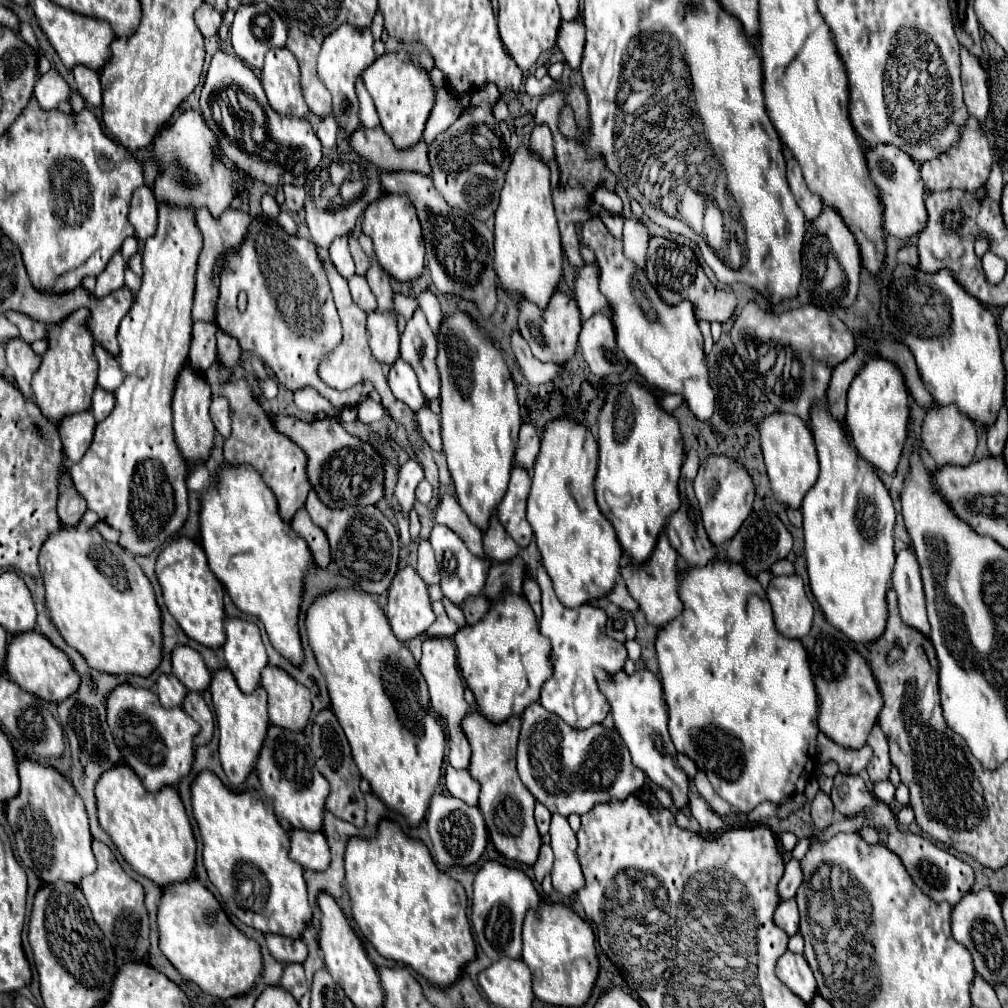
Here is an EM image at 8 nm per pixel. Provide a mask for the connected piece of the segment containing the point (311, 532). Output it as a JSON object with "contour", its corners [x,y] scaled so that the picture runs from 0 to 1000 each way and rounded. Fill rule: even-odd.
{"contour":[[[289,521],[289,523],[297,533],[305,537],[313,559],[316,563],[324,563],[328,557],[328,551],[326,551],[326,537],[324,537],[322,527],[316,525],[314,521]]]}

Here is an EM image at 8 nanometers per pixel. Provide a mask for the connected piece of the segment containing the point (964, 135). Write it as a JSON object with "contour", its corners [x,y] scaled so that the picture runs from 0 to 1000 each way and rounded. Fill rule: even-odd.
{"contour":[[[961,116],[959,122],[951,128],[951,140],[936,154],[918,160],[914,164],[914,176],[918,180],[920,189],[943,189],[943,188],[953,188],[953,189],[969,189],[977,186],[981,172],[983,172],[983,148],[979,142],[977,132],[973,130],[971,122],[967,116]]]}

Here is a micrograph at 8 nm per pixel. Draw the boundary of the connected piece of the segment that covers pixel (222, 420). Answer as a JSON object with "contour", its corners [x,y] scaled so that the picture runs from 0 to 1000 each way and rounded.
{"contour":[[[213,392],[211,394],[209,414],[211,414],[211,420],[213,420],[215,428],[221,434],[227,434],[227,430],[229,430],[229,418],[227,418],[227,398],[225,398],[225,394],[221,394],[221,392]]]}

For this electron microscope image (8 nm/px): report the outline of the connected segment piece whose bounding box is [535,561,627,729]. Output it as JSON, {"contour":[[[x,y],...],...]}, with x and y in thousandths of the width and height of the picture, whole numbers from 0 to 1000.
{"contour":[[[537,557],[531,568],[531,576],[535,578],[539,588],[539,614],[535,616],[535,624],[537,630],[547,636],[545,654],[549,662],[547,672],[537,682],[537,697],[539,701],[543,701],[543,705],[551,705],[570,723],[582,723],[586,719],[598,717],[604,707],[604,701],[602,693],[598,693],[598,689],[592,684],[588,666],[592,664],[598,664],[602,668],[616,666],[622,654],[622,644],[618,638],[608,636],[602,630],[600,626],[602,610],[598,604],[586,598],[578,598],[570,604],[564,604],[555,596]]]}

